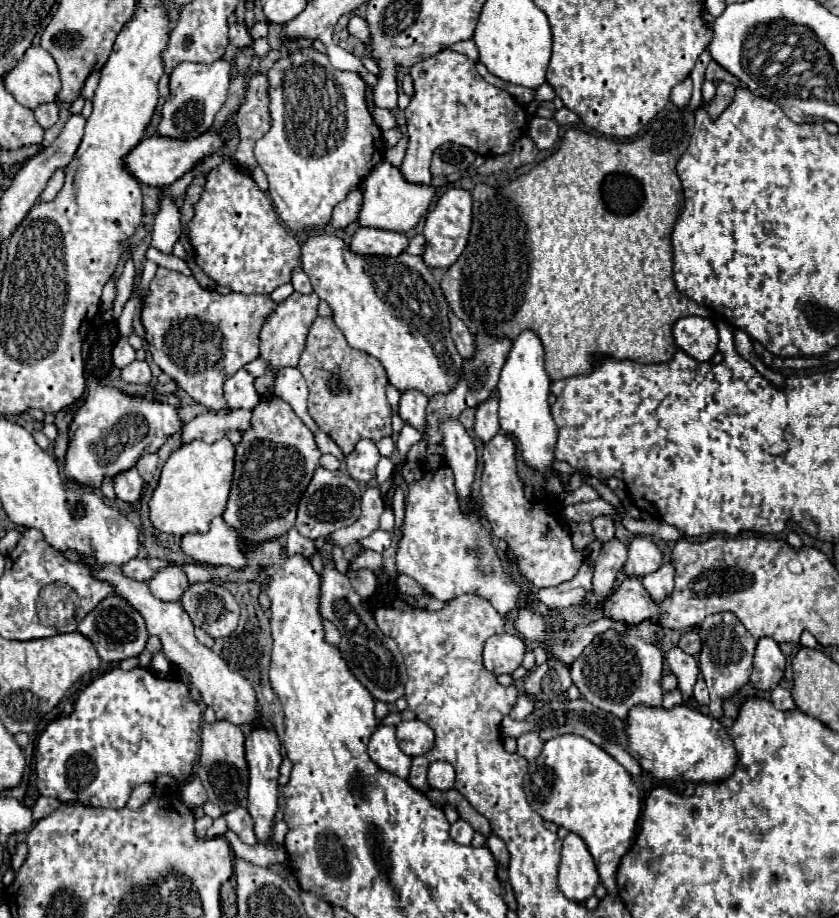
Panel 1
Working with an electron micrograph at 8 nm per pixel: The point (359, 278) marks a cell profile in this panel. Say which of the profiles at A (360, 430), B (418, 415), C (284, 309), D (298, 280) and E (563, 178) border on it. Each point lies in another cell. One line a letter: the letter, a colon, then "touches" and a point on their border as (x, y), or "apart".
A: touches (360, 349)
B: touches (416, 390)
C: touches (316, 294)
D: touches (307, 277)
E: touches (444, 295)

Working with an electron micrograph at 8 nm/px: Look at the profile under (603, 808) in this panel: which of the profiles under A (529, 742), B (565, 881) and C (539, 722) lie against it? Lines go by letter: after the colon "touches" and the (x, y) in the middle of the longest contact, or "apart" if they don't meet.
A: touches (538, 755)
B: touches (589, 853)
C: touches (599, 747)

